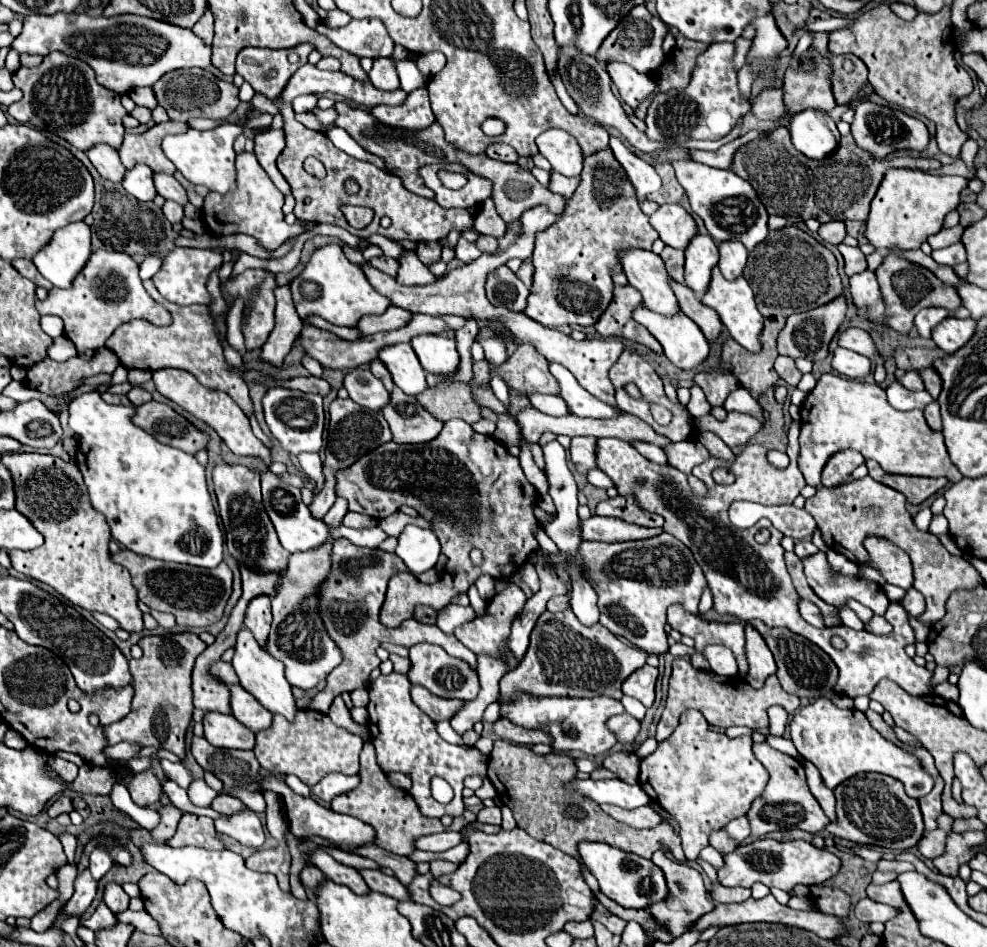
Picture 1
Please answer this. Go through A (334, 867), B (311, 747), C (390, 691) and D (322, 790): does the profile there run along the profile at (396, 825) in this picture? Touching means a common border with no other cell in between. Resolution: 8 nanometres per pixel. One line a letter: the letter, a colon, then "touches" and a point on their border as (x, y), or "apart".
A: apart
B: touches (359, 756)
C: touches (419, 809)
D: touches (350, 790)

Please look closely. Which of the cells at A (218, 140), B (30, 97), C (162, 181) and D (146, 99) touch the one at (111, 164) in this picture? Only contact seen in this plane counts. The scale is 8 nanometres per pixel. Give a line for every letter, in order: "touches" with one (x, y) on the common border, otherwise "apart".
A: apart
B: touches (103, 144)
C: apart
D: apart

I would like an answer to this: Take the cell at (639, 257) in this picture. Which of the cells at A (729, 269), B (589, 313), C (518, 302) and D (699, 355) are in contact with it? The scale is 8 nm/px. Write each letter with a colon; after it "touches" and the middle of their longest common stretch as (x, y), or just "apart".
A: apart
B: touches (628, 250)
C: apart
D: touches (659, 313)

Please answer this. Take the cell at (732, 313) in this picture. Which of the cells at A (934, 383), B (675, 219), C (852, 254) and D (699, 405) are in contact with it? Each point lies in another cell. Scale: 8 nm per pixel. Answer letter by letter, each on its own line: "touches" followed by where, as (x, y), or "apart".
A: apart
B: apart
C: apart
D: apart

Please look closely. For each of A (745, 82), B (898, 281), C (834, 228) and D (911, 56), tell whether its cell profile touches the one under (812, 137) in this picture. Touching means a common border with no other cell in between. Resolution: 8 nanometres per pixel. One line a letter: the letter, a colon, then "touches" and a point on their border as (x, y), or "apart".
A: apart
B: apart
C: apart
D: apart

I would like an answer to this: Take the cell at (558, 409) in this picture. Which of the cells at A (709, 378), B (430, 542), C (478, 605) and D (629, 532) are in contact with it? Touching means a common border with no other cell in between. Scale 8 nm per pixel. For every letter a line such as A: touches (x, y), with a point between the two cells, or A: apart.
A: apart
B: apart
C: apart
D: apart

